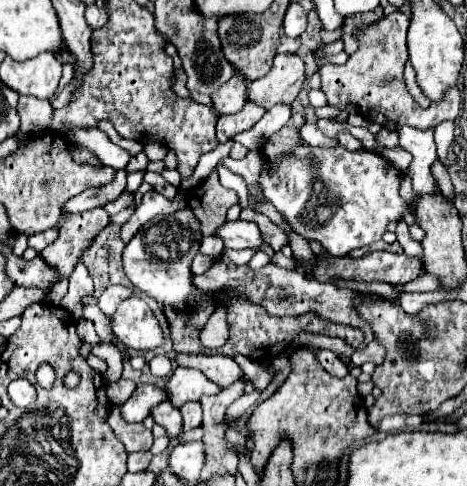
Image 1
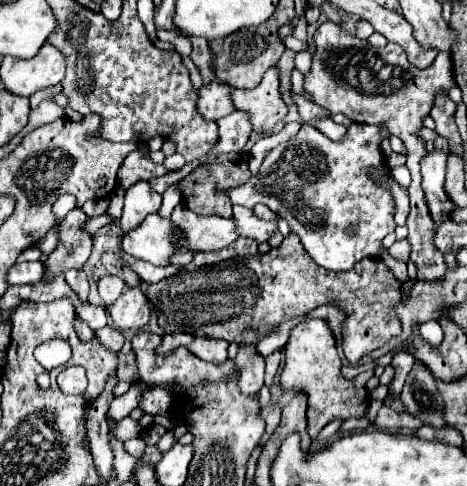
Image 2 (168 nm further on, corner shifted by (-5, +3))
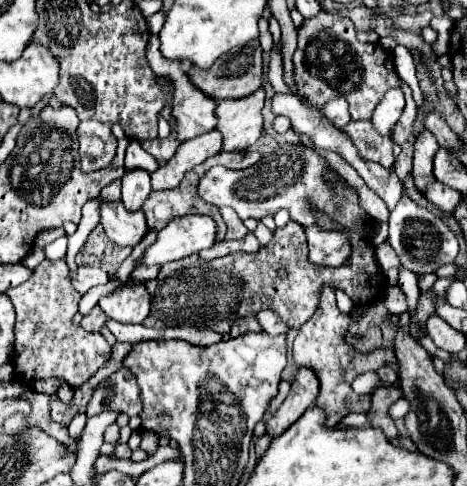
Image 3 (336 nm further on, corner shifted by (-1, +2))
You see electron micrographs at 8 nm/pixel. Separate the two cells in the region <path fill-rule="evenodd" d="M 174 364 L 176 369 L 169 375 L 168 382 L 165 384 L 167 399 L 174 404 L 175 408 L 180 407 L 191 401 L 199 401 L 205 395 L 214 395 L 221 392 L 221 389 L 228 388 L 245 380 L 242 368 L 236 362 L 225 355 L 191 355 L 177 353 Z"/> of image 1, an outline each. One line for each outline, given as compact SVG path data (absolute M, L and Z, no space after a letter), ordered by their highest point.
M177 353L174 364L201 370L211 382L215 382L220 389L225 389L236 382L245 380L242 368L225 355L191 355Z
M176 365L168 377L165 384L167 399L178 409L187 402L221 392L220 386L211 382L201 370L187 366Z

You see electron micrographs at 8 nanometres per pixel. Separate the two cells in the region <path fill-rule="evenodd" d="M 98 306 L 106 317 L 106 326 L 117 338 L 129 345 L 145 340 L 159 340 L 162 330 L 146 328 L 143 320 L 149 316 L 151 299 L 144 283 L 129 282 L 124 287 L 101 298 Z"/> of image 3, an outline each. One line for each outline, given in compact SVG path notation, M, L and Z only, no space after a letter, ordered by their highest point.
M129 282L101 298L98 306L108 319L125 324L141 324L149 316L151 299L144 283Z
M107 319L106 326L111 334L117 338L116 342L129 343L129 345L145 340L159 340L162 337L162 330L146 328L141 324L125 324Z

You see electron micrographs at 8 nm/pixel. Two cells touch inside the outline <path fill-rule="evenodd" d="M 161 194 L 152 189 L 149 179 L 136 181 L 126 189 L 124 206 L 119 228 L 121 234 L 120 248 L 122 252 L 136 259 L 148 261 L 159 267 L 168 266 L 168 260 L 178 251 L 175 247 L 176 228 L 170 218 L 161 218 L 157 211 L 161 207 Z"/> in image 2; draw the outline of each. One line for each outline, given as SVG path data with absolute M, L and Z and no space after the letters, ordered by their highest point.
M149 179L136 181L126 189L124 206L119 220L120 234L138 227L148 215L152 215L161 207L161 194L152 189Z
M157 212L126 234L121 235L122 252L159 267L168 266L168 260L178 251L175 247L176 228L170 218L161 218Z

